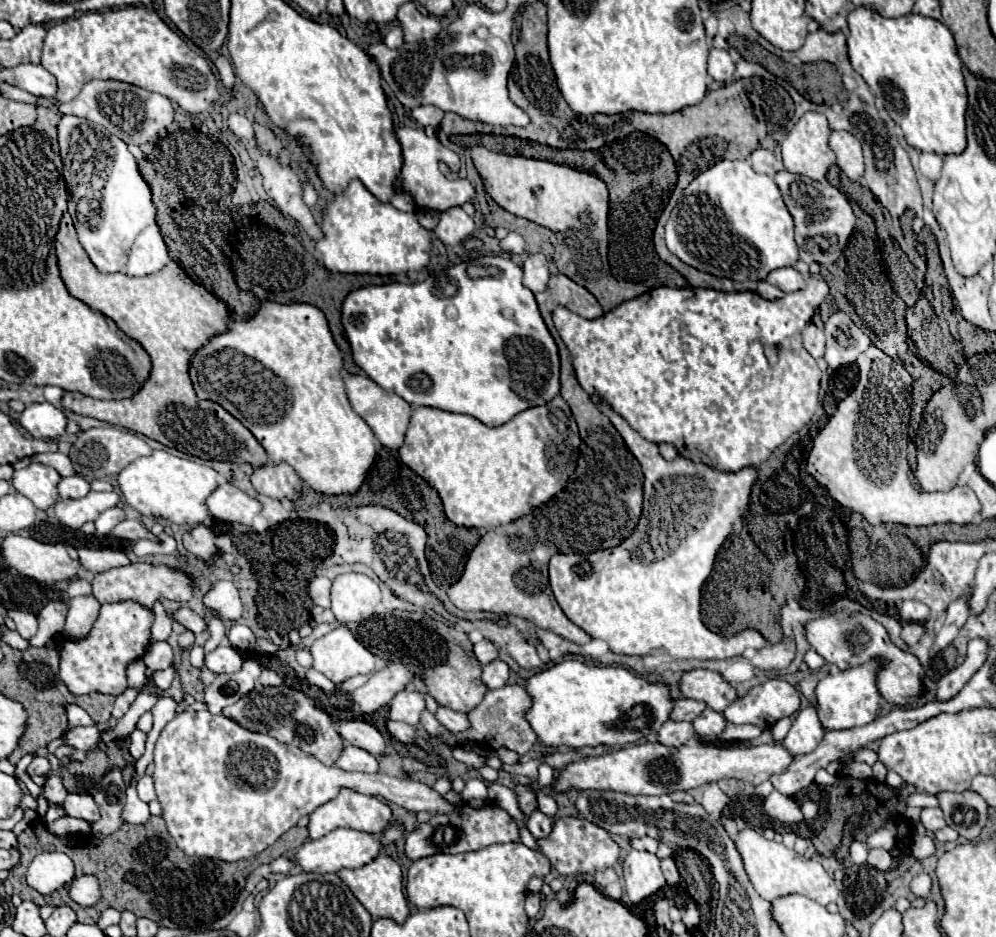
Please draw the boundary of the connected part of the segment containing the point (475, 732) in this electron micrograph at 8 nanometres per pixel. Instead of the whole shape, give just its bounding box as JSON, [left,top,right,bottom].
[458,685,538,755]

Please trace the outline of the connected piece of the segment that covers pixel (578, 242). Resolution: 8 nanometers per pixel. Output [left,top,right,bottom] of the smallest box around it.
[472,145,648,313]

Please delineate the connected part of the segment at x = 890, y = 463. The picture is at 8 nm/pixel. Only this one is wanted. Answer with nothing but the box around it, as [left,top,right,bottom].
[806,345,980,525]

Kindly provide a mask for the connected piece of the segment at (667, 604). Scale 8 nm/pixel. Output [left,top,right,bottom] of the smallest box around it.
[550,393,768,679]

